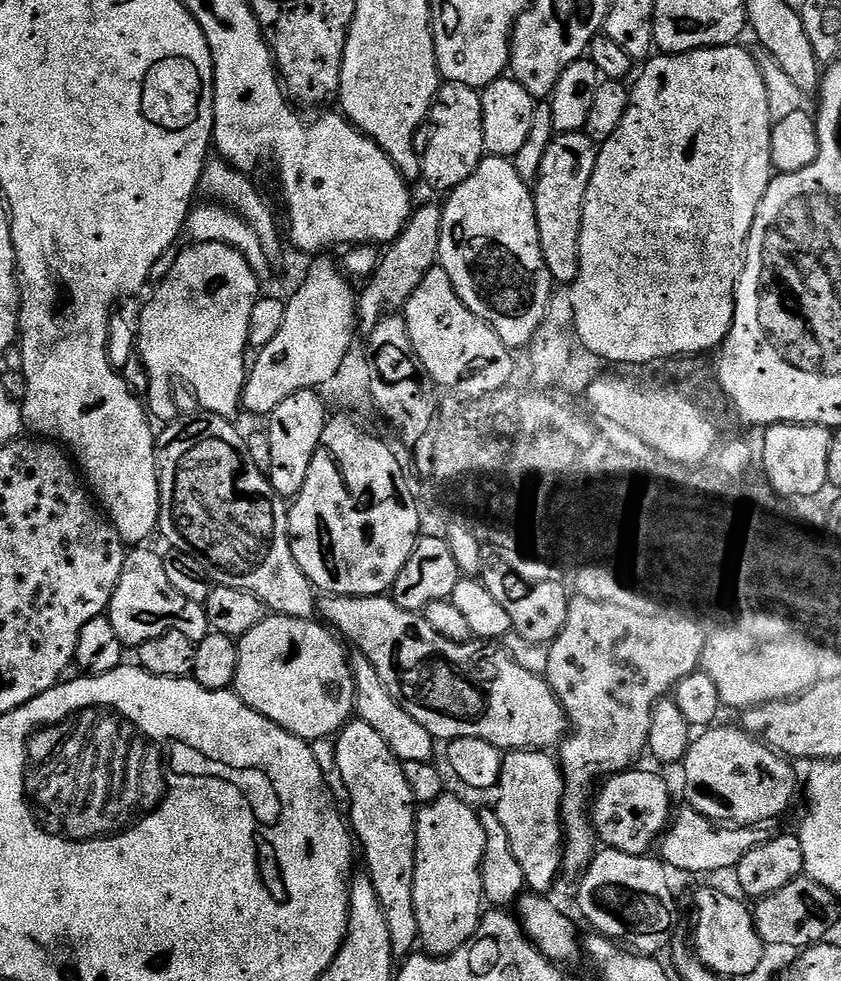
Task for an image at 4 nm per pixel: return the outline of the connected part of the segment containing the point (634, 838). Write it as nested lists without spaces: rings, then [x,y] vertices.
[[[636,771],[617,772],[599,785],[590,805],[590,823],[597,841],[603,847],[622,850],[622,854],[646,856],[657,847],[658,841],[668,831],[668,826],[674,819],[674,807],[672,808],[672,796],[668,793],[668,784],[658,773]]]

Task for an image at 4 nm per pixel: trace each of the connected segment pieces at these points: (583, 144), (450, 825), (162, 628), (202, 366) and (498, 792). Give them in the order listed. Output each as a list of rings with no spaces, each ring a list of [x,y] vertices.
[[[587,131],[553,135],[546,158],[542,158],[540,176],[534,185],[538,238],[546,270],[550,270],[553,281],[560,286],[570,286],[578,278],[582,210],[586,186],[590,186],[590,174],[594,174],[597,151],[597,145],[593,144]]]
[[[445,794],[439,796],[437,800],[431,800],[430,803],[423,805],[419,809],[416,818],[416,865],[414,866],[414,918],[418,918],[418,941],[419,947],[423,949],[429,956],[449,956],[454,954],[454,950],[461,948],[467,940],[475,934],[480,925],[480,917],[482,909],[485,907],[484,887],[482,886],[482,858],[486,850],[486,834],[482,830],[482,822],[480,821],[480,812],[472,809],[464,800],[459,800],[456,796]]]
[[[148,546],[137,547],[125,555],[122,574],[106,615],[114,626],[114,634],[118,634],[121,644],[125,646],[138,646],[167,632],[186,634],[192,644],[198,645],[210,631],[203,604],[190,602],[186,594],[178,594],[178,590],[174,590],[170,578],[166,578],[163,555],[159,551],[151,552]]]
[[[195,242],[187,245],[189,248],[184,248],[180,253],[175,253],[176,261],[172,264],[172,269],[164,276],[164,281],[156,288],[156,293],[148,300],[148,305],[140,312],[140,324],[136,328],[136,347],[138,349],[141,362],[144,363],[145,370],[148,371],[148,390],[147,395],[162,396],[164,398],[164,405],[160,408],[160,413],[154,416],[155,421],[160,424],[172,423],[180,415],[175,396],[174,389],[176,387],[175,381],[172,382],[168,379],[173,376],[178,380],[181,385],[187,386],[193,395],[196,396],[196,400],[199,407],[205,412],[212,412],[215,416],[227,416],[229,418],[235,417],[235,412],[238,413],[242,408],[242,397],[244,395],[244,382],[246,379],[246,360],[244,364],[244,351],[249,351],[250,345],[248,342],[248,331],[250,330],[250,314],[254,310],[258,297],[261,295],[262,289],[260,289],[261,281],[258,279],[256,272],[246,262],[244,255],[238,250],[234,250],[230,246],[225,244],[219,244],[218,242],[206,242],[205,244],[198,244]]]
[[[512,750],[504,756],[500,770],[500,783],[494,789],[496,805],[494,811],[498,822],[506,829],[506,838],[510,838],[510,850],[522,866],[525,885],[533,892],[551,893],[556,875],[561,875],[564,866],[564,829],[560,822],[560,798],[564,795],[564,775],[560,773],[559,763],[552,760],[544,750]]]

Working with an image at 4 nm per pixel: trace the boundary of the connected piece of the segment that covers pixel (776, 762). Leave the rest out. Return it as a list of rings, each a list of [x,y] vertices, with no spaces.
[[[712,726],[701,731],[688,745],[688,754],[682,761],[687,807],[701,812],[709,820],[729,826],[764,826],[767,820],[782,815],[792,804],[792,795],[796,792],[796,772],[791,768],[793,765],[761,740],[755,740],[743,727],[720,727]]]

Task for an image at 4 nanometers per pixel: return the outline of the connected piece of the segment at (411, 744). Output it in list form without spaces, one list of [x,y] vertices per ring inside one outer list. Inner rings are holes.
[[[353,655],[350,663],[356,687],[354,712],[358,719],[366,722],[366,726],[371,726],[386,741],[386,746],[390,746],[390,750],[400,761],[431,761],[434,741],[432,735],[426,730],[426,726],[418,726],[418,722],[414,722],[414,718],[410,718],[410,714],[406,714],[406,710],[402,710],[402,706],[386,690],[382,678],[378,678],[378,670],[374,670],[374,666],[365,656]]]

